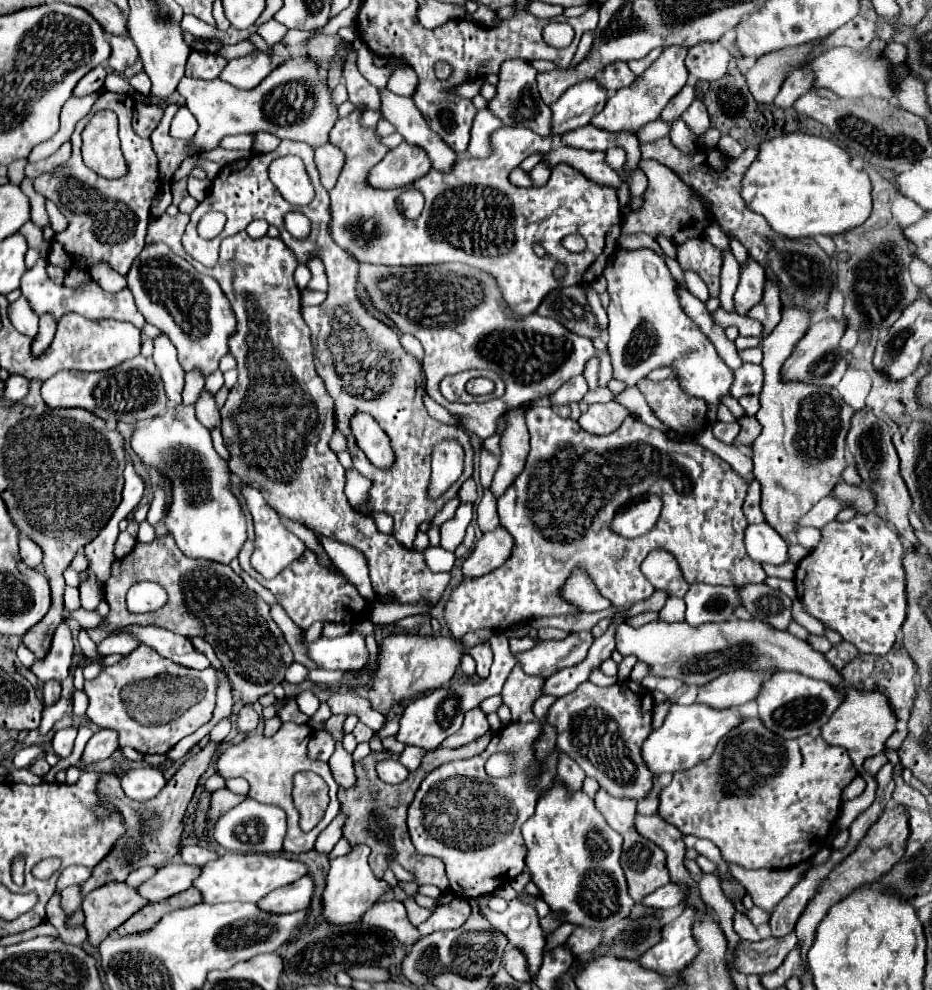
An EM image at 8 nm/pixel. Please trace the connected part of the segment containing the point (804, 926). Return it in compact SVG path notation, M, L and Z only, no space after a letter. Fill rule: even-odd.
M896 805L894 809L884 809L884 813L880 815L880 819L872 825L872 829L868 829L868 833L864 835L864 839L858 843L858 849L854 849L848 857L844 857L830 873L828 877L822 881L822 885L818 887L816 895L810 899L810 903L806 905L804 913L800 915L794 933L798 935L798 949L800 949L800 957L804 961L804 969L808 973L808 951L814 943L816 937L816 927L818 923L824 919L824 915L828 913L828 909L838 903L842 897L850 895L850 891L854 891L856 887L860 887L862 883L870 883L880 879L882 875L886 875L904 855L906 849L906 839L910 837L910 827L908 827L908 813L904 805Z

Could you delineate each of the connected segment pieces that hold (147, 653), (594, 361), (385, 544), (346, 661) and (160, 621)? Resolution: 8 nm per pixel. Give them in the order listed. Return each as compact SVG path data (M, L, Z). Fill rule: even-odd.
M140 645L120 663L106 667L96 679L86 681L84 693L88 695L88 711L86 711L88 719L96 723L100 729L116 731L120 745L128 745L144 755L146 753L164 755L182 737L192 735L196 729L200 729L204 723L212 719L214 701L216 701L216 673L212 667L198 671L178 665L170 659L160 657L152 647Z
M592 357L585 365L583 376L588 383L589 389L594 390L598 388L599 364L599 359L597 357Z
M180 213L178 217L160 215L158 219L148 223L146 243L164 243L174 249L176 255L190 261L200 273L214 277L224 295L228 297L236 319L238 331L230 339L230 353L238 361L238 383L230 389L228 401L222 407L222 435L232 459L228 467L234 475L242 477L250 485L258 485L264 493L264 499L282 515L294 521L304 523L314 533L322 533L332 537L344 545L358 549L368 563L368 573L372 581L372 589L378 597L394 597L394 603L414 603L414 601L440 601L450 573L432 573L422 561L420 553L406 551L400 547L392 535L378 533L374 521L366 515L360 515L350 507L344 495L344 467L340 465L336 453L328 447L330 437L336 429L336 413L334 399L328 395L322 377L316 373L312 363L312 343L310 329L302 319L300 305L300 289L294 283L294 271L300 265L294 251L288 249L280 239L252 239L246 231L226 237L220 245L220 259L214 267L204 267L196 259L192 259L182 247L182 235L190 217Z
M350 631L342 637L324 637L320 635L316 641L308 643L302 639L308 649L308 657L326 669L360 670L368 661L368 649L364 643L364 635L360 631Z
M170 535L158 537L148 545L138 543L132 553L114 561L112 575L104 585L104 593L110 613L104 617L102 627L88 629L88 635L95 644L98 645L112 629L132 623L158 625L178 635L186 635L186 631L202 631L200 635L214 647L214 653L220 659L232 689L238 693L238 699L232 707L234 715L240 711L240 707L258 701L262 695L280 685L284 681L286 663L290 665L294 661L292 649L270 617L268 603L252 593L228 565L186 557ZM136 581L154 581L162 585L168 593L168 603L154 613L128 613L124 597Z

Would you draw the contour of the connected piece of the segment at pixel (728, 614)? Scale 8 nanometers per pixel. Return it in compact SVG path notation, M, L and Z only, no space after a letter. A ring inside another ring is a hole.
M706 583L690 585L684 595L686 621L690 625L718 623L732 619L732 611L740 605L738 587L712 587Z

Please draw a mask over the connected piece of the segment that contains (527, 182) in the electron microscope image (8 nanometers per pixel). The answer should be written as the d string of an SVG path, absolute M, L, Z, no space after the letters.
M520 167L512 169L512 173L510 173L510 181L512 181L516 187L532 187L530 173L524 171L524 169L520 169Z

